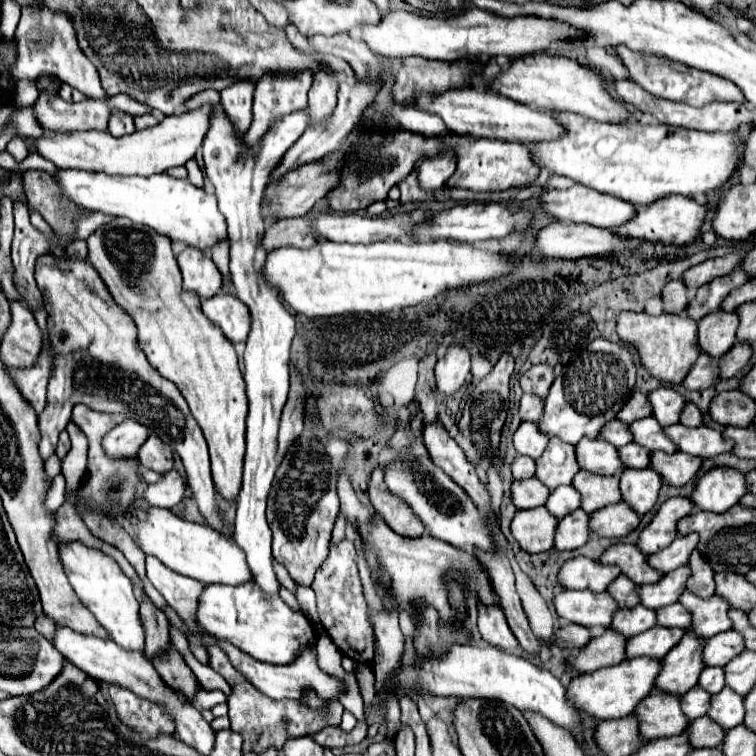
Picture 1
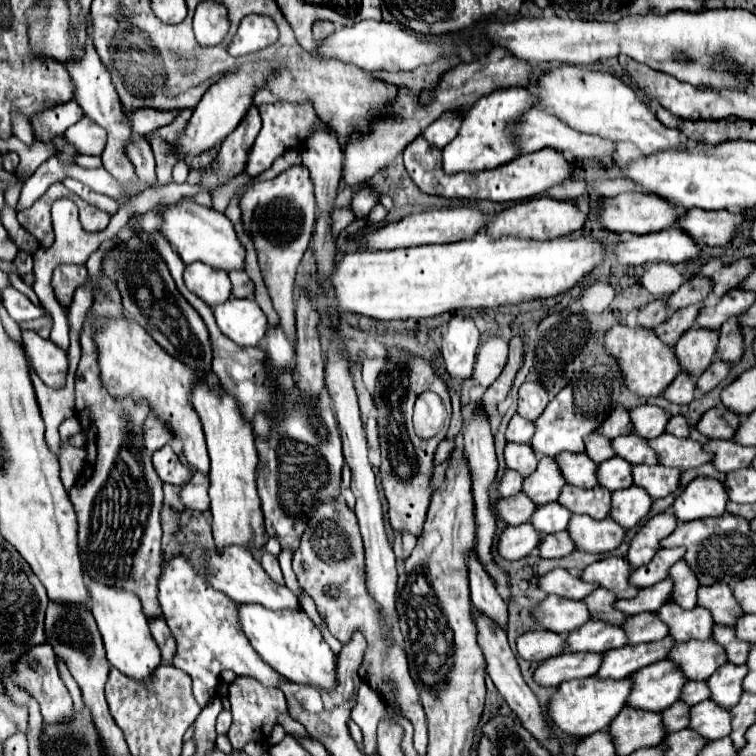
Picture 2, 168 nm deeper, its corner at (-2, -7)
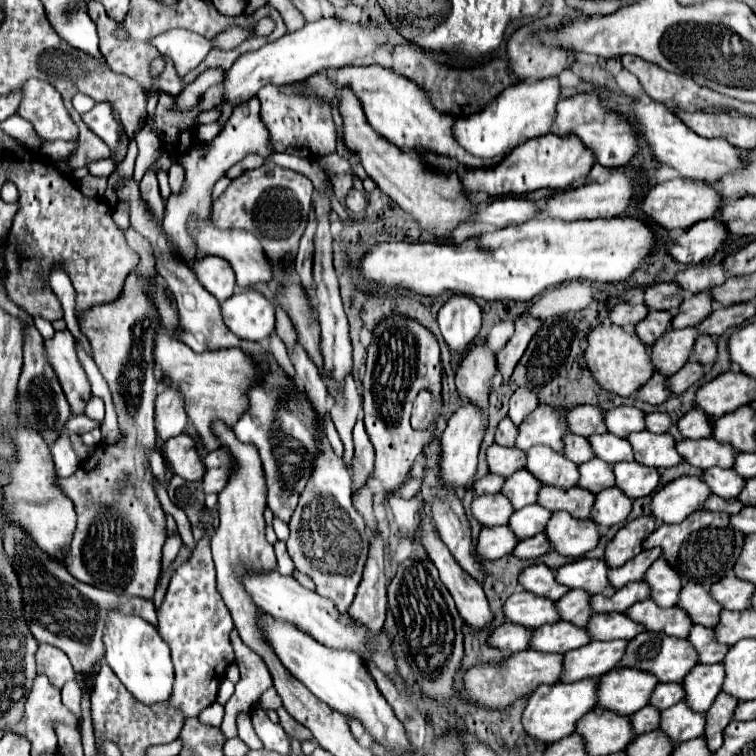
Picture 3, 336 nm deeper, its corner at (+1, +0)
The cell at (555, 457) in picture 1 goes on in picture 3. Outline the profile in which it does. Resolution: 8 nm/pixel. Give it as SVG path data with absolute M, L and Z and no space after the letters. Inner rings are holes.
M518 470L514 476L506 478L506 486L502 488L502 494L510 496L510 502L518 510L538 502L540 488L542 488L542 482L534 474L530 474L528 470Z

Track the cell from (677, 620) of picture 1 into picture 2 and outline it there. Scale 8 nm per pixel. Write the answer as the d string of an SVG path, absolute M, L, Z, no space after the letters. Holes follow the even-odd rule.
M655 613L631 615L625 619L621 627L629 631L629 645L637 645L645 641L661 641L669 633L665 623L661 623Z

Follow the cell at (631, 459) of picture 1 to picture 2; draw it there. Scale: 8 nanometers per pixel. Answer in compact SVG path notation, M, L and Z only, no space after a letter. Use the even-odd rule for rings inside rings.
M621 457L607 459L605 463L601 463L601 467L597 467L597 481L609 491L627 489L633 485L631 465Z

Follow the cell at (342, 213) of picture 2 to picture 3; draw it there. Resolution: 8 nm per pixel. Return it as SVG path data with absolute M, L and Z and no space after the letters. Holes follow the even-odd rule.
M350 190L348 196L346 196L346 208L350 212L362 212L366 208L366 198L362 192L358 190Z

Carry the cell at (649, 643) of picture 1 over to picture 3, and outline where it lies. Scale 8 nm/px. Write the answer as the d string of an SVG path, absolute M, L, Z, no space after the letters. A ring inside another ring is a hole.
M610 640L610 642L590 642L574 652L566 652L566 672L560 680L582 680L582 678L600 678L620 664L624 658L628 640Z

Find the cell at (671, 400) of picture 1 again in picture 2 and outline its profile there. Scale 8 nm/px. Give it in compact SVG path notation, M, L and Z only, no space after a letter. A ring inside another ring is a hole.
M641 405L629 411L631 423L633 423L633 433L641 435L643 439L653 439L665 433L665 425L669 415L655 405Z

